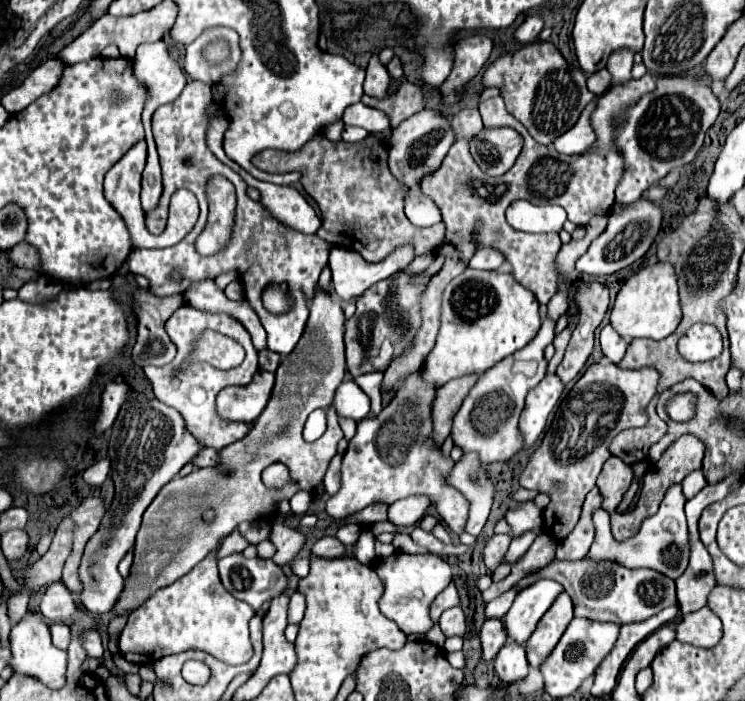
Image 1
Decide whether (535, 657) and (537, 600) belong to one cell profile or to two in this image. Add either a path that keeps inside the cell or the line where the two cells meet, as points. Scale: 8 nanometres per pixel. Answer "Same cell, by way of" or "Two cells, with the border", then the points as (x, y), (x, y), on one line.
Two cells, with the border (525, 645), (527, 640), (533, 635), (533, 632), (535, 632), (536, 627), (538, 627), (539, 620), (546, 615), (547, 610), (551, 608), (557, 598)

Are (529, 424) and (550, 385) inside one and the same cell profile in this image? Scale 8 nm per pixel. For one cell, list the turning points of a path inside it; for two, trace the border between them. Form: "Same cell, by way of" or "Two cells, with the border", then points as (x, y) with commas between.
Same cell, by way of (539, 404)

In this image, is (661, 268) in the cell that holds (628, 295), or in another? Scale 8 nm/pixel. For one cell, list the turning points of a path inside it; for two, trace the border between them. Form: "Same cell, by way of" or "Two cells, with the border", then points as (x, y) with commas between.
Same cell, by way of (643, 287)

